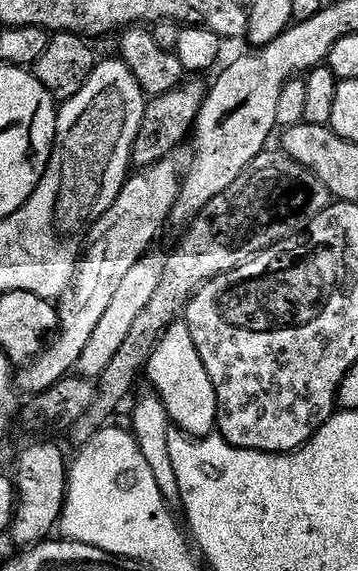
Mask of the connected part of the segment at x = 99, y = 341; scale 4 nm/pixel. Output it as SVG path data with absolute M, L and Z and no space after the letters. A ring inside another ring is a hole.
M147 253L136 265L132 265L132 270L124 277L124 281L116 289L116 294L112 297L112 305L108 305L100 325L96 325L96 333L92 333L92 341L88 341L88 346L84 348L84 353L80 357L76 371L83 379L93 379L97 381L108 369L112 362L112 357L120 353L120 345L124 345L124 337L128 337L136 317L140 317L140 309L152 301L152 293L156 293L156 288L160 285L160 277L164 277L164 267L166 259L163 256Z

